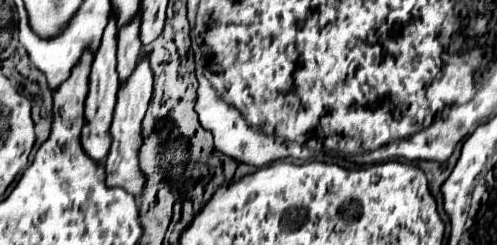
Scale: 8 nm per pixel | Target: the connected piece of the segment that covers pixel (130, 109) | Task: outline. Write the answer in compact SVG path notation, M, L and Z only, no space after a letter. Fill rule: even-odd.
M149 53L141 55L141 59L137 61L137 67L133 69L133 73L129 75L129 79L125 79L119 85L119 93L117 93L117 105L115 105L115 113L113 113L113 123L111 123L111 149L109 155L105 159L105 167L107 167L107 185L109 187L125 187L131 195L139 197L141 189L143 189L143 173L139 171L139 163L137 163L137 149L141 145L141 121L145 117L147 105L151 101L151 93L153 93L153 71L149 67Z

